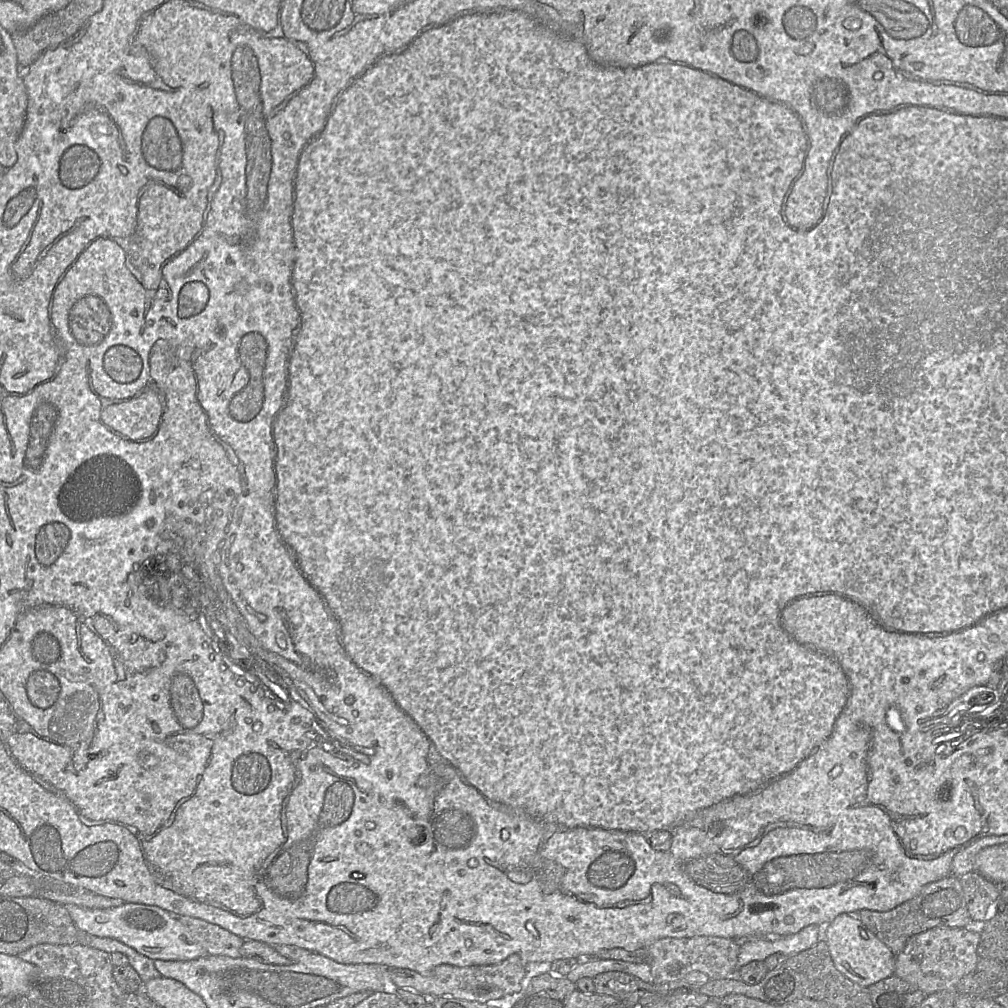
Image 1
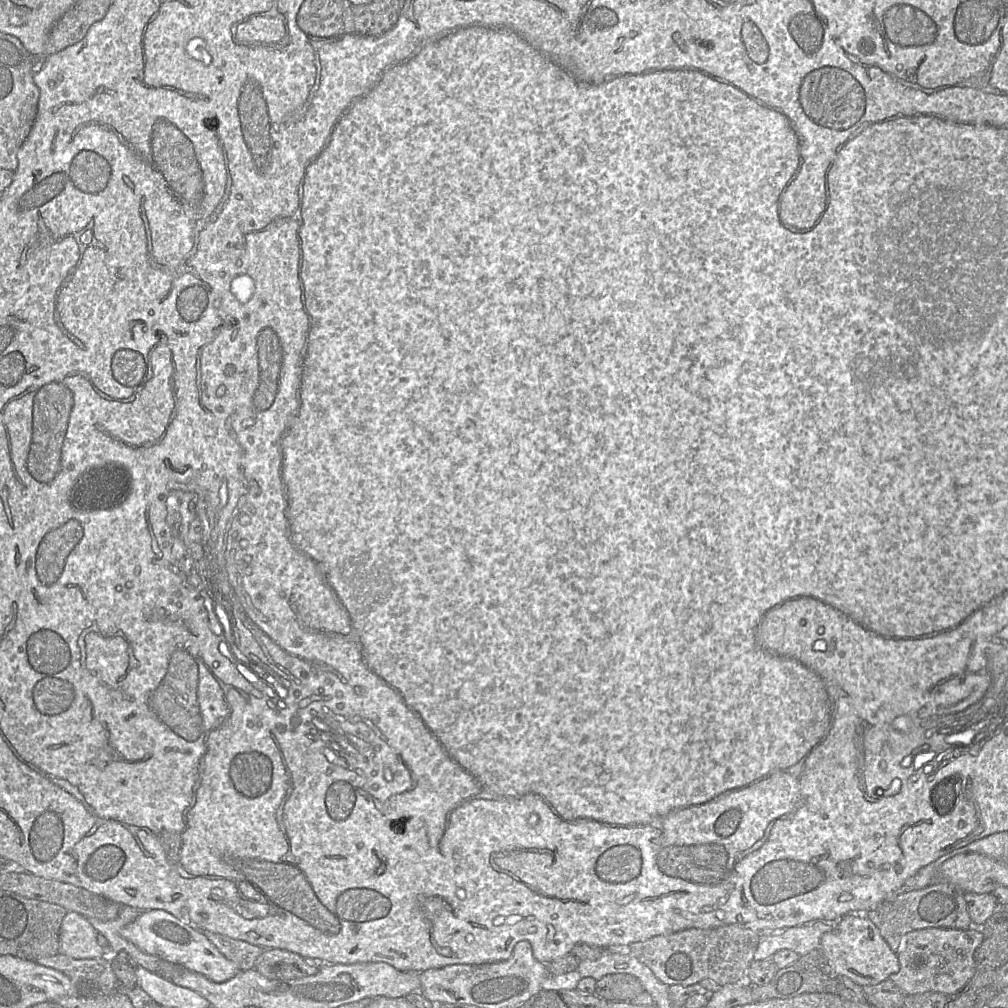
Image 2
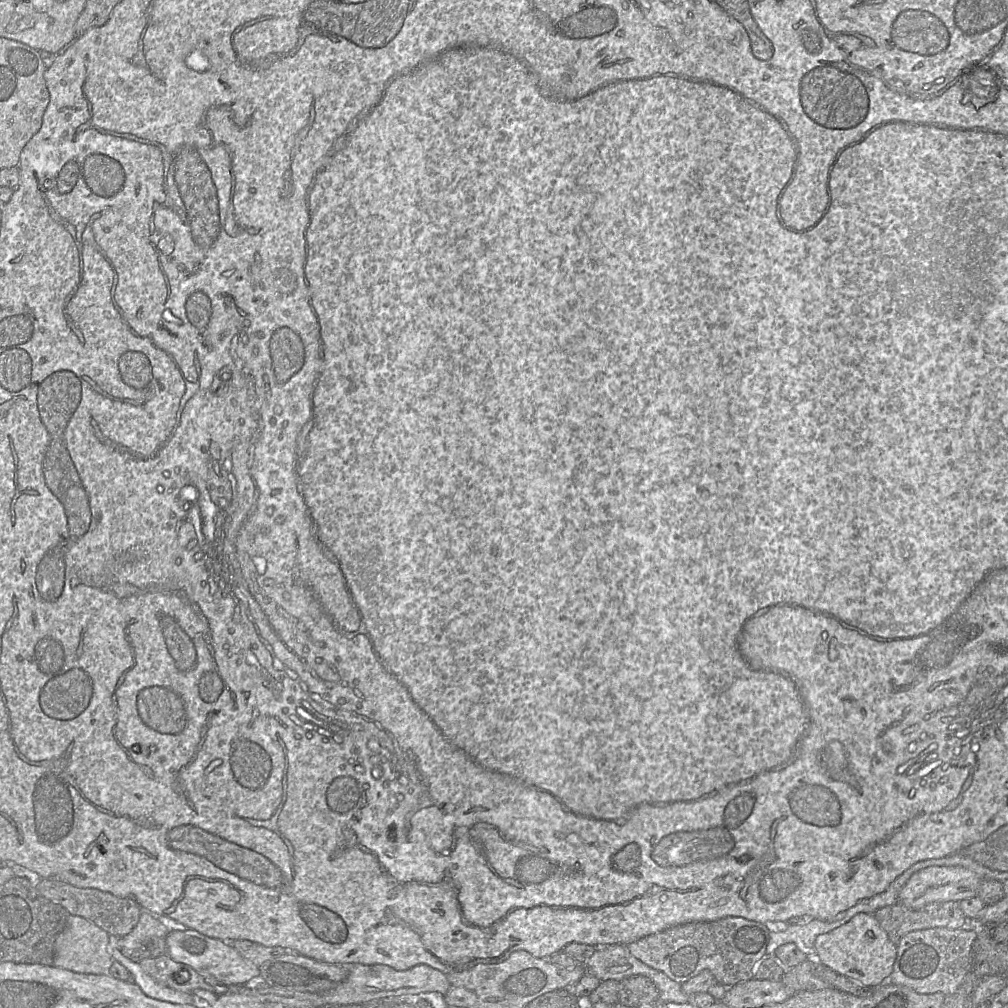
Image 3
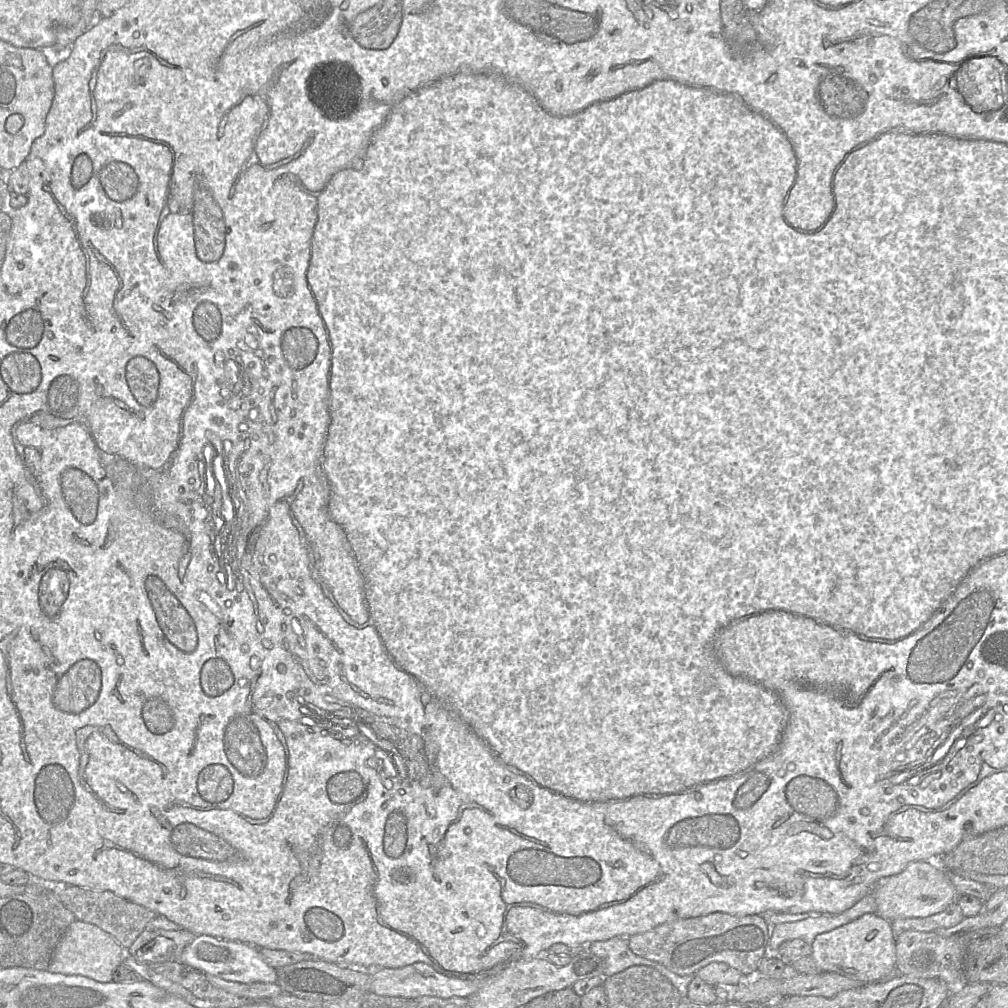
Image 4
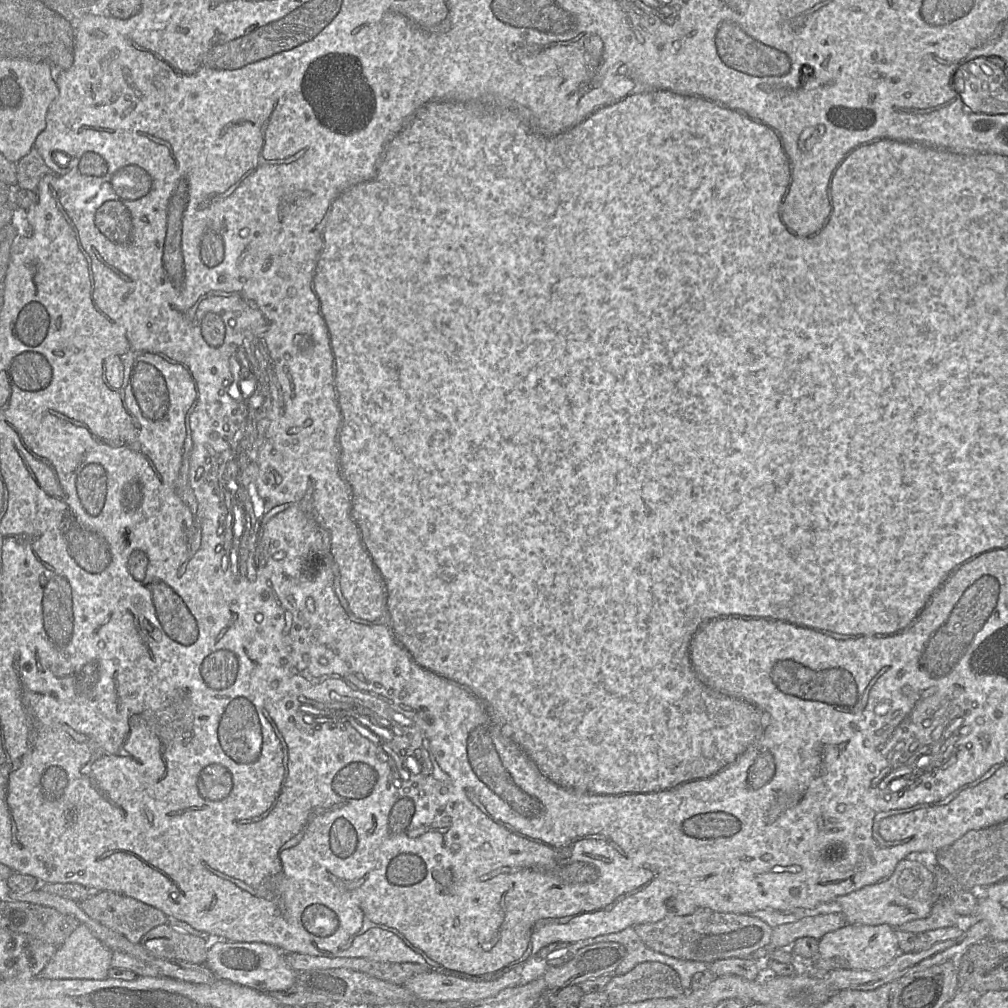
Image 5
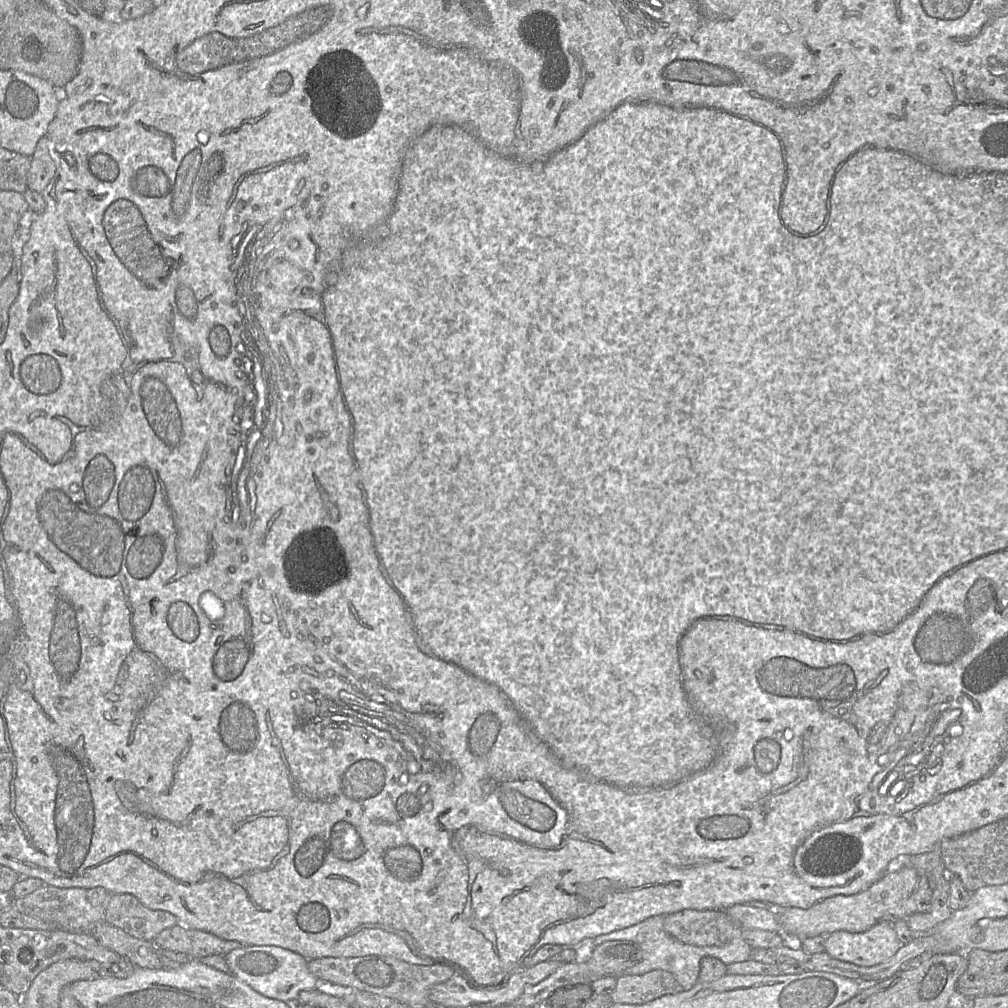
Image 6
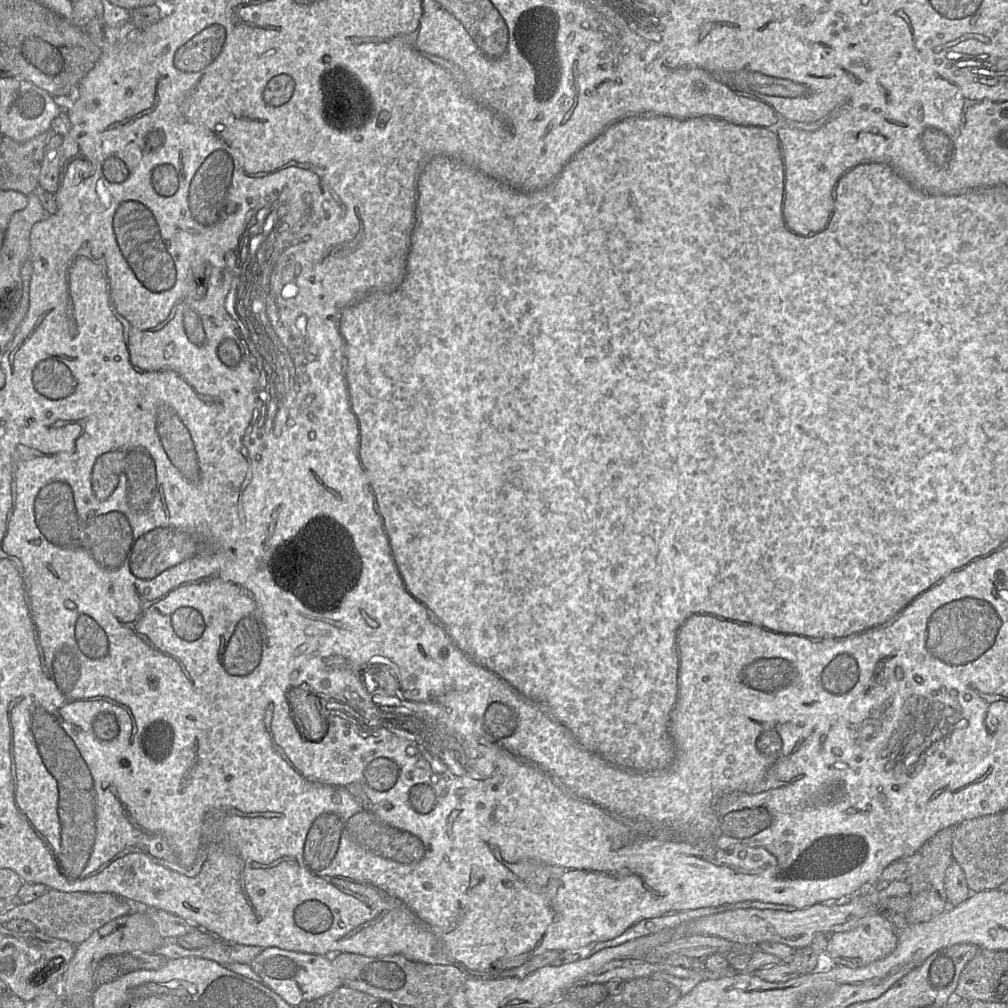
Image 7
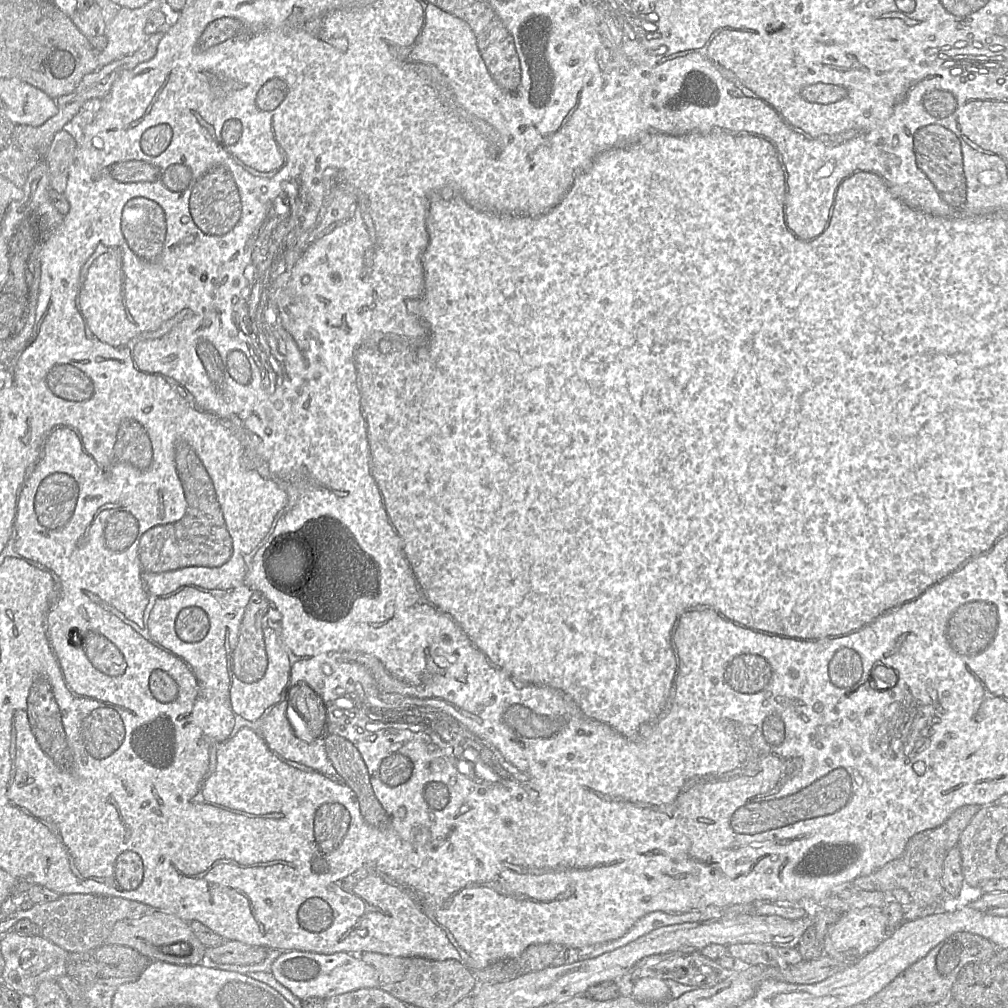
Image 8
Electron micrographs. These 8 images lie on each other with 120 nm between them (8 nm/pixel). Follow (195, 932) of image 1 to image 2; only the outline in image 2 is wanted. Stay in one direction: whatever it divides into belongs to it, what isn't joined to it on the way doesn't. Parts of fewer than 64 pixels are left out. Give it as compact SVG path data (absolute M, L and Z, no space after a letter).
M210 931L203 933L228 960L236 964L240 971L254 969L257 958L265 950L260 946L223 934Z

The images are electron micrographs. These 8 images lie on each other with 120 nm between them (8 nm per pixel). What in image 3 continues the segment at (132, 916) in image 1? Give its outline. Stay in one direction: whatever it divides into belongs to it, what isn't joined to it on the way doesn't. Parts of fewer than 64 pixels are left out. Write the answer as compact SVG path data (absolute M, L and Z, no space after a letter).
M193 929L169 931L166 935L166 955L226 985L256 985L255 982L260 978L259 967L243 958L229 942L208 937Z

